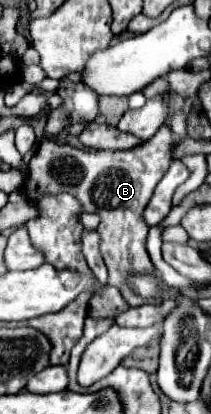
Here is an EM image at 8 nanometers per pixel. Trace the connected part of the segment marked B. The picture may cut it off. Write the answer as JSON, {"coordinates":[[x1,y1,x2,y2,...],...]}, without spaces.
{"coordinates":[[163,124,151,140,125,152,83,150,69,144,57,144,55,140,43,140,43,146,39,146,37,154,29,162,29,174,21,188,29,202,39,202,43,196,67,192,79,200,83,212,95,212,101,216,99,252,109,270,109,284,119,288,127,304,163,304,163,298,141,300,141,296,133,296,133,292,129,292,129,284,125,284,125,272,155,272,145,248,149,226,145,224,141,212,147,206,155,184,171,164,173,142,173,132,167,124]]}

